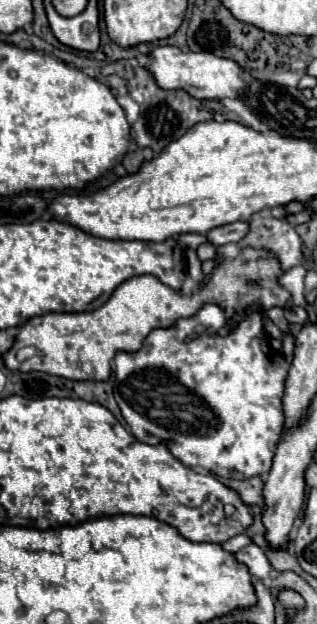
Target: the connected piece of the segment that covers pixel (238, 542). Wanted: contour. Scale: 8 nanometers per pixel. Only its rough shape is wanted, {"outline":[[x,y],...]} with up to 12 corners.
{"outline":[[245,534],[233,536],[223,542],[225,552],[237,552],[247,546],[251,540]]}

